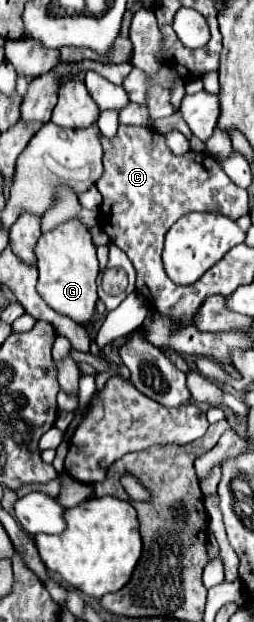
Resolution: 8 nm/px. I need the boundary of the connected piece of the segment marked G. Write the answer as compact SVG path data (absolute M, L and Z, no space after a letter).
M68 220L66 224L56 226L52 232L42 234L34 252L38 258L36 290L42 296L42 300L54 312L68 316L82 326L88 326L94 318L94 304L98 298L96 296L98 258L96 258L96 246L90 240L88 228L78 220Z

